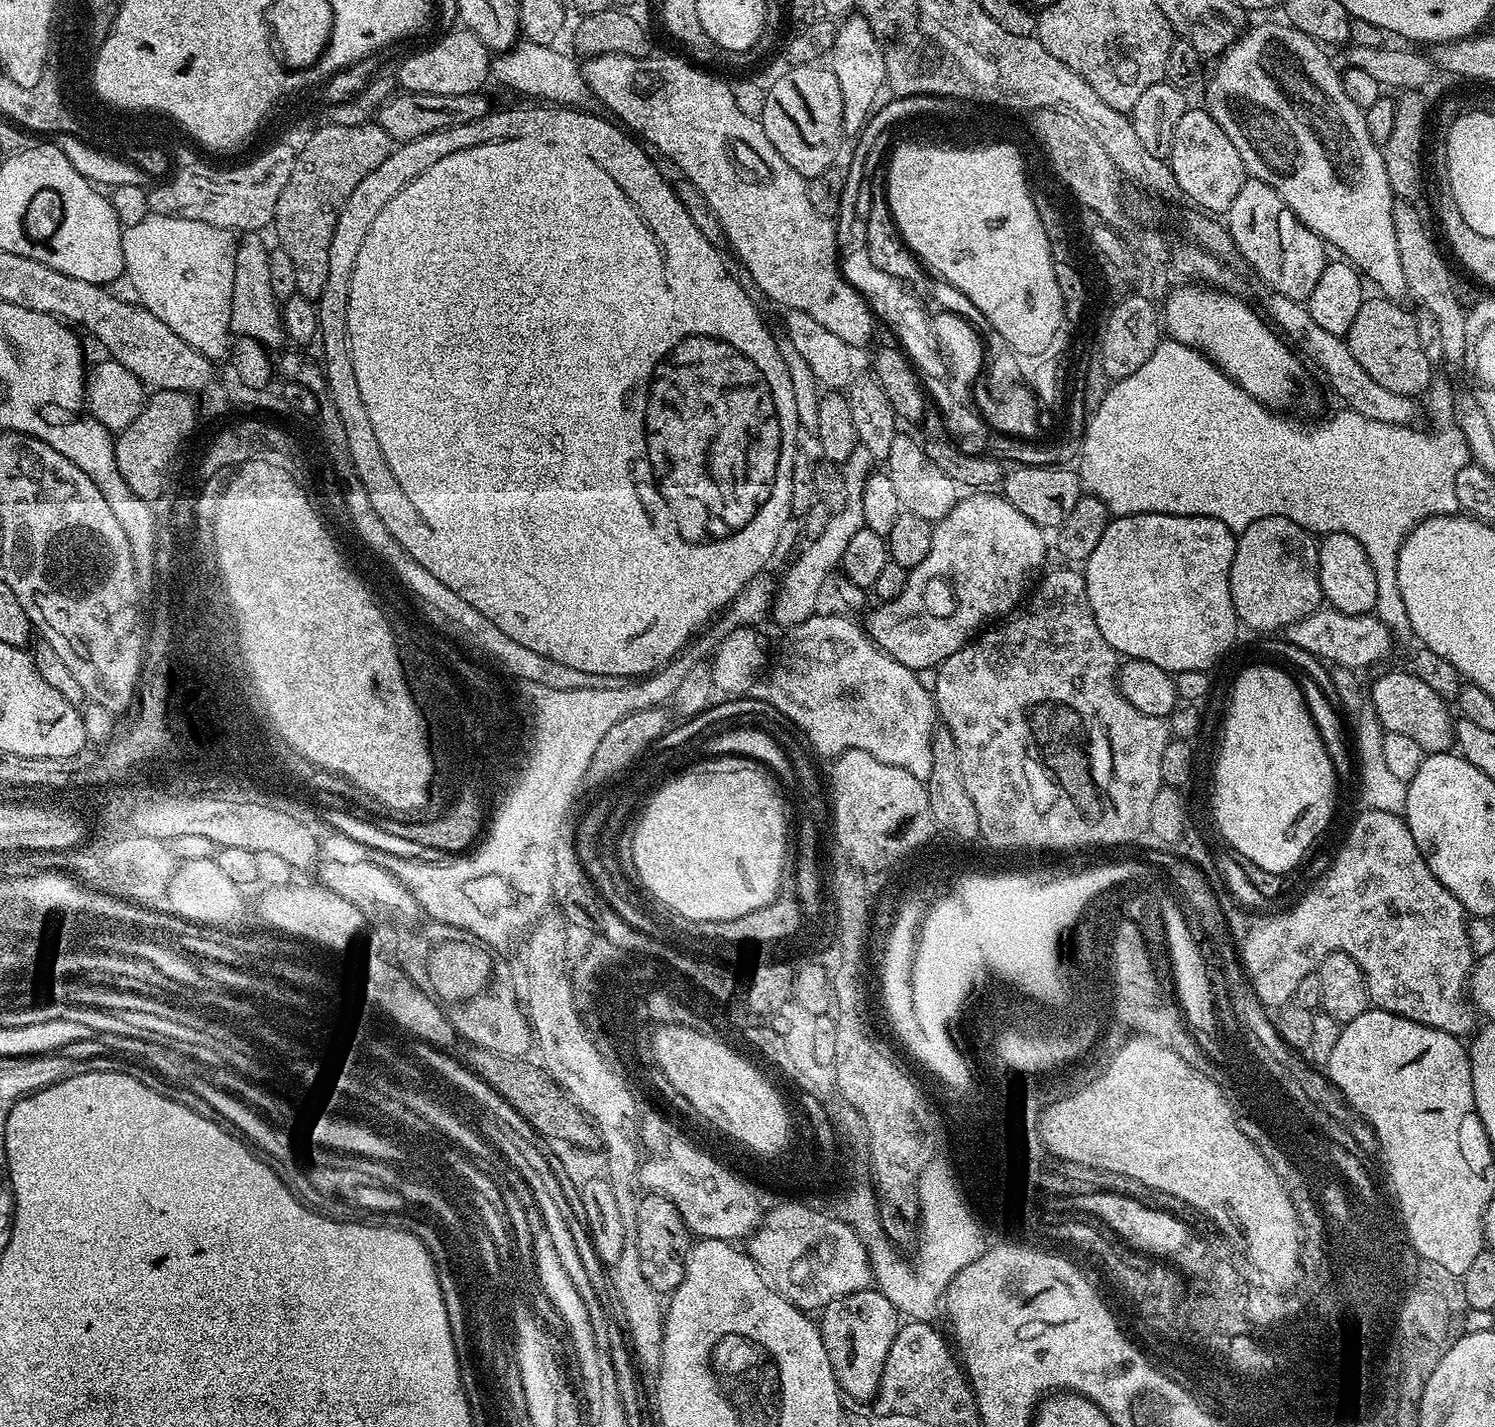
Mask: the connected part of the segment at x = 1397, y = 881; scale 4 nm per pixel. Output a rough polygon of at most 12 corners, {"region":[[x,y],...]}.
{"region":[[1403,815],[1353,822],[1328,877],[1238,948],[1266,1009],[1322,958],[1375,1007],[1467,1037],[1462,902]]}

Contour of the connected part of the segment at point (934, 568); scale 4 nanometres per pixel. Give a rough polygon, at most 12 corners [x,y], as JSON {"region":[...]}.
{"region":[[1001,493],[933,525],[868,635],[938,666],[1027,595],[1045,531]]}

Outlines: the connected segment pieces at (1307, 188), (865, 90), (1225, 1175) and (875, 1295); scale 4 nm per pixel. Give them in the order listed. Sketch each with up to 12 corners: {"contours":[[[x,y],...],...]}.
{"contours":[[[1251,25],[1203,107],[1383,297],[1408,286],[1381,145],[1325,49]],[[865,16],[837,27],[830,67],[844,136],[859,137],[888,79]],[[1149,1036],[1040,1137],[1292,1277],[1296,1220],[1220,1092]],[[871,1287],[818,1323],[841,1393],[871,1401],[902,1323]]]}

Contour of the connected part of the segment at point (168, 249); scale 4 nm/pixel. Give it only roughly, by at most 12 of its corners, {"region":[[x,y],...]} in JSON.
{"region":[[146,215],[122,231],[139,303],[202,355],[230,341],[237,237]]}

